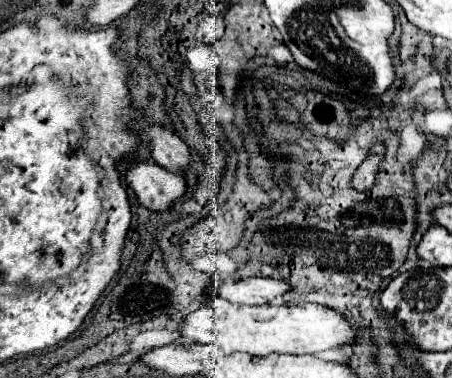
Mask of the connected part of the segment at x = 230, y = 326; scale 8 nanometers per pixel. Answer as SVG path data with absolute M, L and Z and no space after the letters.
M215 297L211 303L189 313L179 329L181 337L195 343L219 343L225 353L243 351L249 355L315 355L329 349L339 349L345 345L355 345L359 331L351 323L327 305L303 303L303 305L239 305Z

